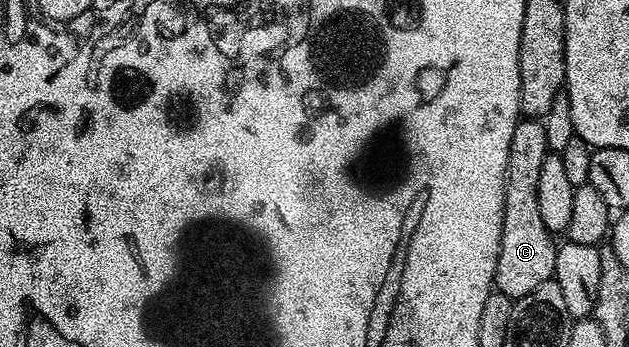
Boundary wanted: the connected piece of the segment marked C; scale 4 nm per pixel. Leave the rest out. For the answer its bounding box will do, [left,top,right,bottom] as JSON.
[494,117,557,300]

